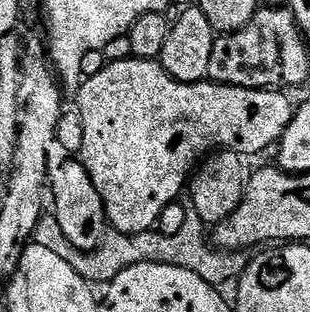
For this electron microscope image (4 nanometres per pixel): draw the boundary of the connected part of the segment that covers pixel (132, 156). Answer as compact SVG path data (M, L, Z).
M134 56L126 58L123 62L107 62L104 67L104 70L97 71L92 78L90 75L77 90L77 93L79 93L77 109L84 118L85 130L81 161L83 167L89 172L93 184L97 188L97 192L101 192L101 200L105 204L108 223L121 234L140 234L146 230L156 229L159 225L159 217L164 212L166 206L170 202L176 201L180 197L179 193L182 190L184 193L185 187L189 182L189 175L196 169L200 159L208 152L215 152L222 148L224 150L235 150L244 156L259 154L262 150L269 149L271 145L272 149L282 139L284 132L287 131L287 125L291 122L293 105L291 106L290 100L283 95L286 93L279 90L246 90L240 86L221 86L219 83L210 80L179 82L173 76L169 76L169 72L158 61Z

